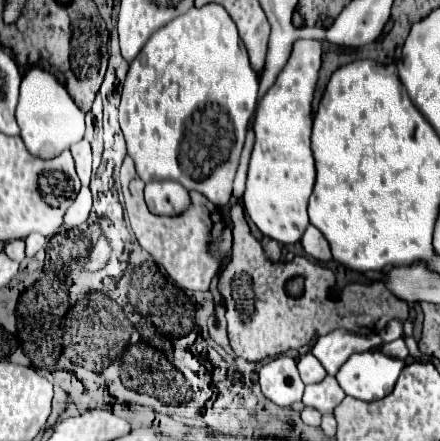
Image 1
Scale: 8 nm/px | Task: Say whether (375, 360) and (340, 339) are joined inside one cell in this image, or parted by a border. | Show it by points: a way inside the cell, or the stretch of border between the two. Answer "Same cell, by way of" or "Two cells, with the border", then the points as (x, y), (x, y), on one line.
Two cells, with the border (336, 377), (339, 368), (341, 368), (341, 366), (343, 366), (343, 364), (353, 354), (379, 349)

